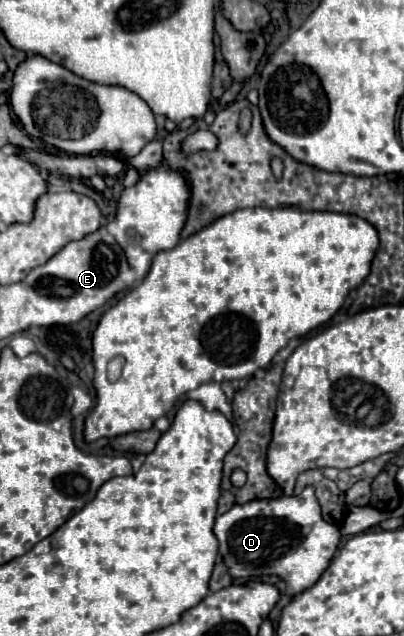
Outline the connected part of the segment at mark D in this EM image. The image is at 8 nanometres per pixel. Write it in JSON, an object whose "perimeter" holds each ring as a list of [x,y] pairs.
{"perimeter":[[[311,485],[305,487],[301,495],[289,495],[289,497],[281,495],[277,499],[253,499],[243,505],[235,503],[227,513],[215,517],[213,533],[219,541],[219,555],[223,557],[223,563],[227,565],[231,577],[245,579],[245,573],[277,575],[279,579],[287,583],[285,595],[289,597],[295,597],[317,583],[317,579],[321,577],[321,573],[327,569],[329,561],[333,559],[339,545],[339,537],[341,537],[339,529],[321,517],[321,507],[317,503],[317,497]]]}

